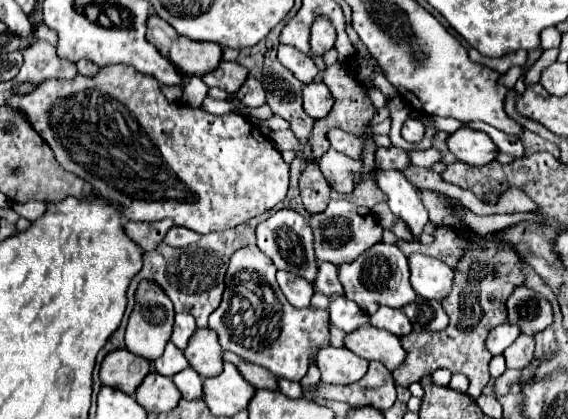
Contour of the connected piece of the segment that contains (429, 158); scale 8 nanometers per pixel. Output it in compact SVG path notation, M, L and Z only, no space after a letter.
M429 148L427 150L411 150L408 152L409 158L411 158L411 165L419 166L424 168L429 168L431 164L435 164L435 162L439 162L439 158L441 158L441 154L437 152L437 150L433 150L433 148Z

